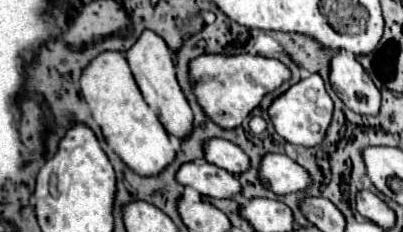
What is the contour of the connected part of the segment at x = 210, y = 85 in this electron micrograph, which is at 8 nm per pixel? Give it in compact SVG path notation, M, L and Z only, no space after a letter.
M203 54L191 60L189 74L201 108L221 128L241 126L243 118L247 118L249 112L255 106L259 106L259 102L269 92L275 92L285 80L291 78L291 70L283 62L253 54L239 54L239 56Z

